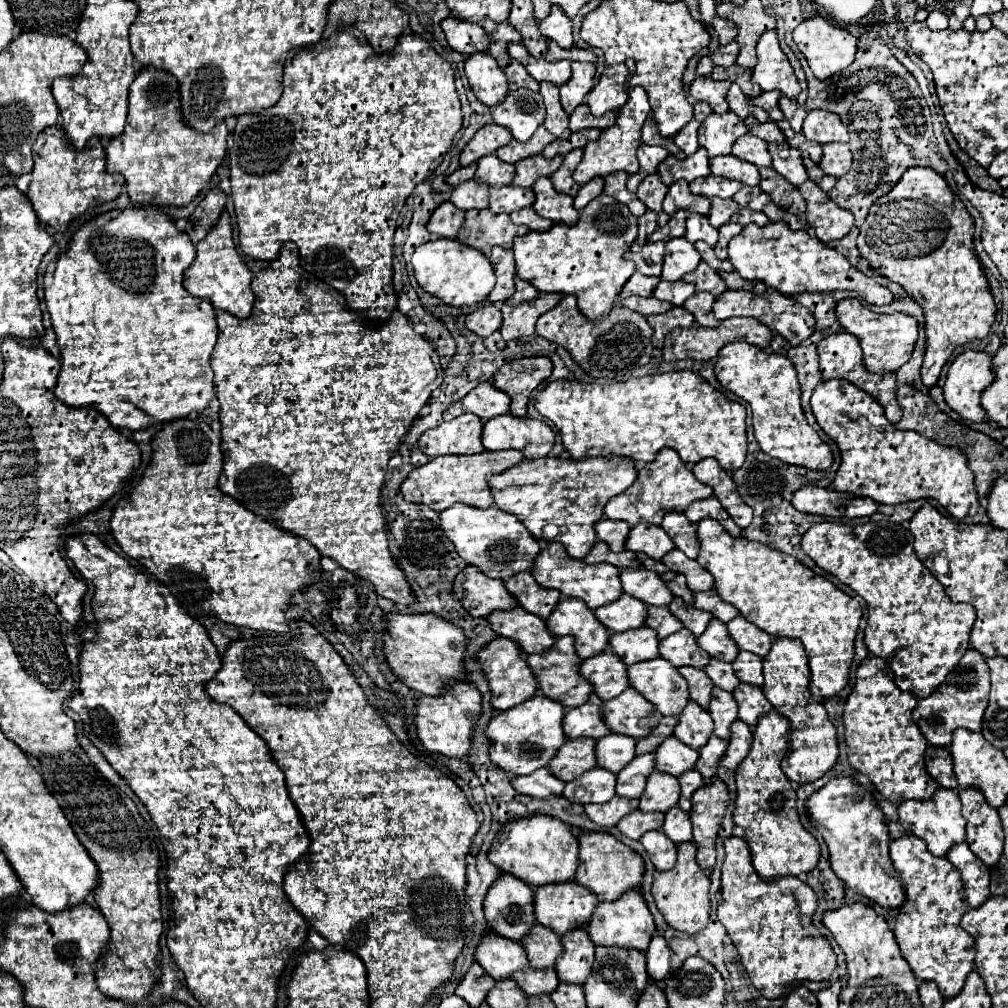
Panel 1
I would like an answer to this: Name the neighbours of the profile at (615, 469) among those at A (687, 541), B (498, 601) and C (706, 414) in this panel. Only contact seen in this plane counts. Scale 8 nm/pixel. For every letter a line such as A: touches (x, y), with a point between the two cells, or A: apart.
A: apart
B: apart
C: touches (607, 454)

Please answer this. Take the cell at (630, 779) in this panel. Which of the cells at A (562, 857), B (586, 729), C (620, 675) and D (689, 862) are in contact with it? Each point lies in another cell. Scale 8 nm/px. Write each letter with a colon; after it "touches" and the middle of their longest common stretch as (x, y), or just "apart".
A: apart
B: apart
C: apart
D: apart

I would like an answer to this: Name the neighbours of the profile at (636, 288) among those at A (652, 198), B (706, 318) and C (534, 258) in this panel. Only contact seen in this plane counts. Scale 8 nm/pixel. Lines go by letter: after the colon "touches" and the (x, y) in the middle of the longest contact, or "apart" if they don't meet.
A: apart
B: apart
C: touches (624, 284)

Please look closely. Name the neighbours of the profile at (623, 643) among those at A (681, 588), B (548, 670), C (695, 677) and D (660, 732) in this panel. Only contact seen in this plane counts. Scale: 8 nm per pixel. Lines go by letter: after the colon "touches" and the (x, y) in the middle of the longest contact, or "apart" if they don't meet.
A: apart
B: apart
C: apart
D: apart

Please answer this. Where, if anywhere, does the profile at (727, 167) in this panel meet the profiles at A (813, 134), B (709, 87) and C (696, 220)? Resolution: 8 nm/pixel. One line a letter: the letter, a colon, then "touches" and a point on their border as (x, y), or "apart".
A: apart
B: apart
C: apart

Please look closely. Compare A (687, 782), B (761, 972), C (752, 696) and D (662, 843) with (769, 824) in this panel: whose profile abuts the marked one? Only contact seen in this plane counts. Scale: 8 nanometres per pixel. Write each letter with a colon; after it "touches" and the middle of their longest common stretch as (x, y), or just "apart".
A: apart
B: touches (756, 870)
C: touches (761, 717)
D: apart

